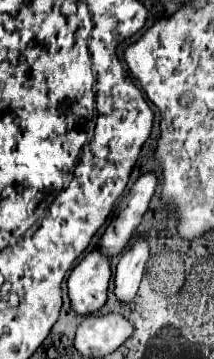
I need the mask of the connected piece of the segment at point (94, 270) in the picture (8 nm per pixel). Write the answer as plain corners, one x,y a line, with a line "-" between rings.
97,248
87,252
79,264
71,270
67,280
71,308
81,316
95,314
107,300
111,280
111,264
105,254

